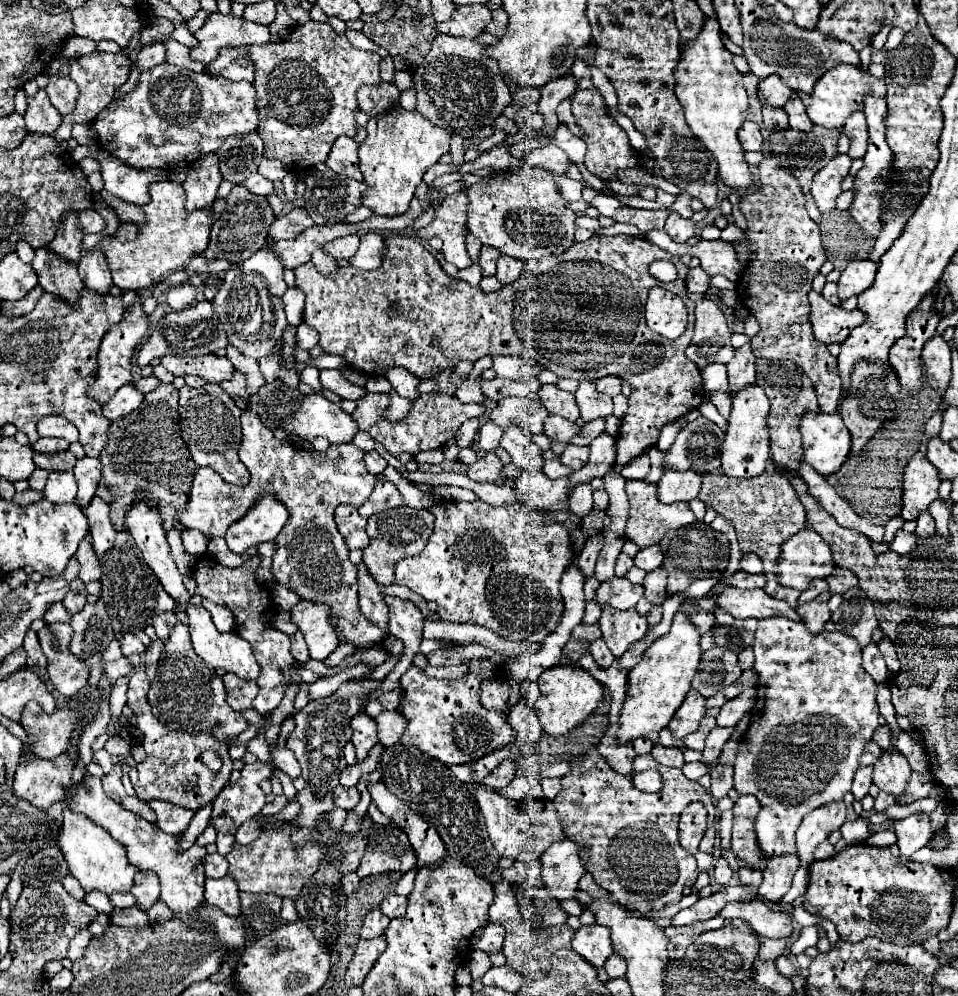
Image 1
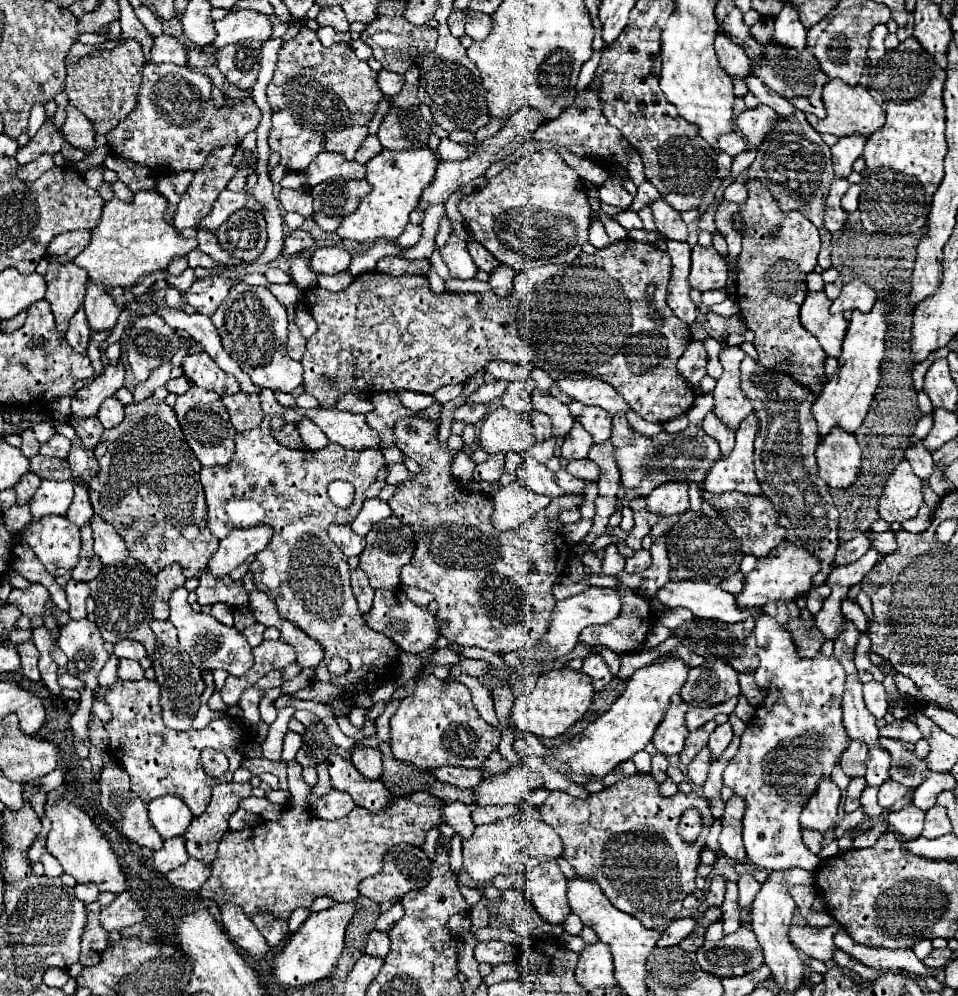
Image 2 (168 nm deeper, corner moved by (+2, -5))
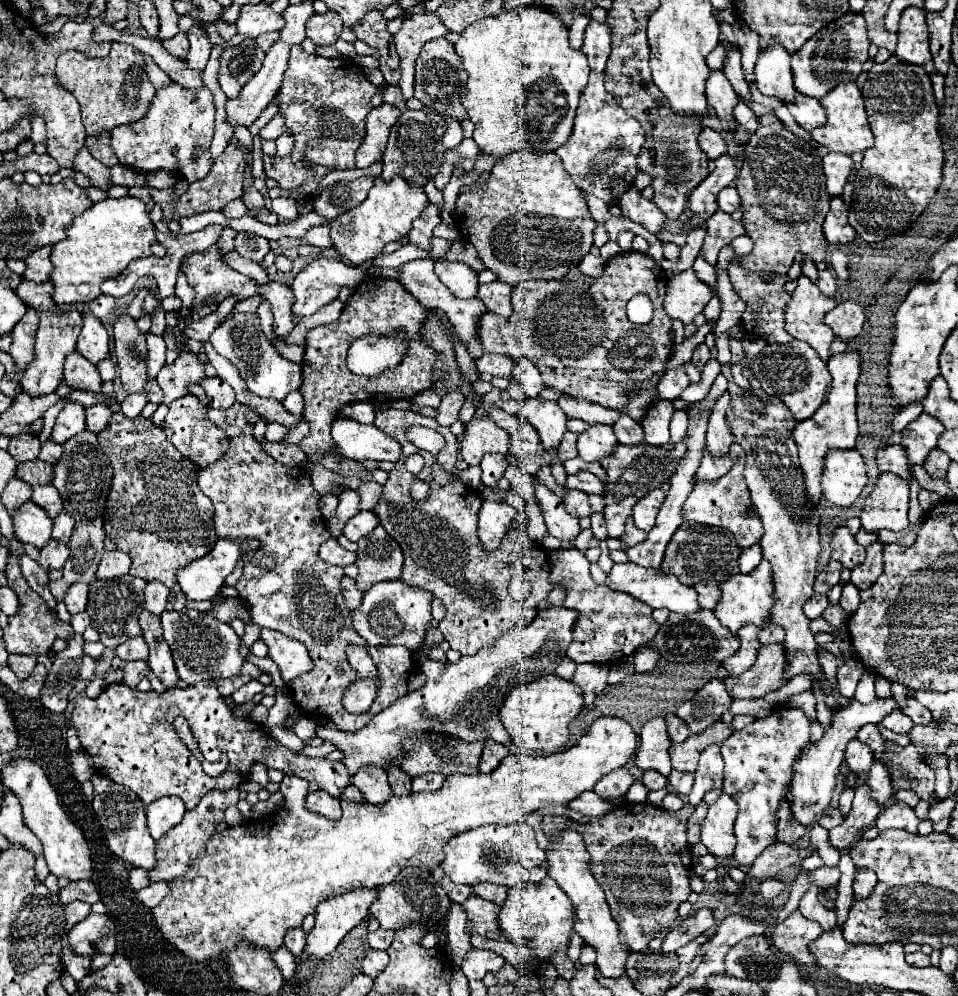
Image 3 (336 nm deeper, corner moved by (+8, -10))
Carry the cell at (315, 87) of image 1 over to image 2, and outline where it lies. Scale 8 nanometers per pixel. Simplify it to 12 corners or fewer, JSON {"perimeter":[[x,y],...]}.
{"perimeter":[[304,26],[268,84],[292,172],[354,160],[384,98],[350,44]]}

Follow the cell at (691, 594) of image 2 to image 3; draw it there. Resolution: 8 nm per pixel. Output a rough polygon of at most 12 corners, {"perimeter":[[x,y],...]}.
{"perimeter":[[636,563],[614,565],[612,591],[652,609],[700,611],[694,587]]}

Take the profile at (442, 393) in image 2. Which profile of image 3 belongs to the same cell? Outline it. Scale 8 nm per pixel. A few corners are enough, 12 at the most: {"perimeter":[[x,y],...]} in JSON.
{"perimeter":[[422,391],[410,399],[410,411],[438,407],[440,397],[434,391]]}

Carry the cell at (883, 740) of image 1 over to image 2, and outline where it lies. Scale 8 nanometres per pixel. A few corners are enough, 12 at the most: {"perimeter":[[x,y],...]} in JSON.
{"perimeter":[[910,720],[880,728],[884,738],[918,742],[920,730]]}

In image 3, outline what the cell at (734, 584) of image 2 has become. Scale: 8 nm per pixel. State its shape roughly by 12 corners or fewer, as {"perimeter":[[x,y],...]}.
{"perimeter":[[704,579],[694,585],[698,605],[714,609],[718,603],[718,583]]}

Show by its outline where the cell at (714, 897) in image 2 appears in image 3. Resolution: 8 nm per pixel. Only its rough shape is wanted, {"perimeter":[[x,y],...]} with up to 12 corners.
{"perimeter":[[710,909],[674,927],[664,943],[664,953],[674,953],[714,925]]}

